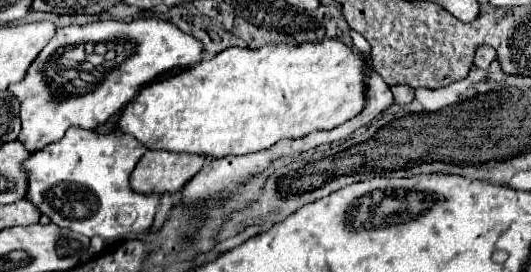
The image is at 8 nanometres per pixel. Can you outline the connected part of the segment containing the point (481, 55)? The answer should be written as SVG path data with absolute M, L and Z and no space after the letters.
M481 45L481 47L477 47L475 51L473 65L477 67L477 69L489 69L489 65L491 65L491 61L496 59L496 51L487 45Z

